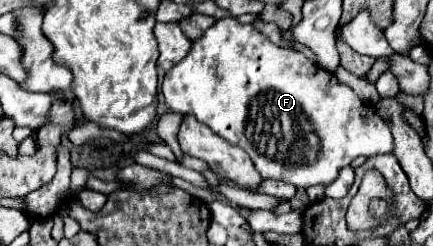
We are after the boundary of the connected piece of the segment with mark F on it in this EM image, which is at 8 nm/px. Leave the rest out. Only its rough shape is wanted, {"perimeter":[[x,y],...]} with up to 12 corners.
{"perimeter":[[219,19],[165,103],[263,179],[329,185],[393,153],[333,73]]}

